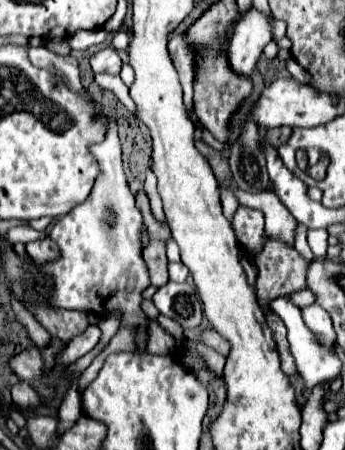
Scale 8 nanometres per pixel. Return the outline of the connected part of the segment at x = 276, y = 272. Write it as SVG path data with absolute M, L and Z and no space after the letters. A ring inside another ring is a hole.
M266 239L264 251L256 255L256 267L258 277L254 287L258 303L266 309L270 309L270 301L306 289L308 261L304 261L294 247Z

